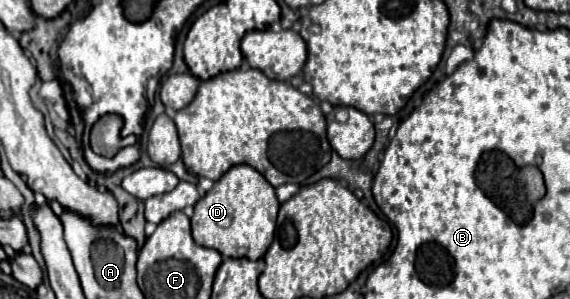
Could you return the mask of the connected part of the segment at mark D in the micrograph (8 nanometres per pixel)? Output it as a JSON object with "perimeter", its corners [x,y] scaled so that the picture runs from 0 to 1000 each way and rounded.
{"perimeter":[[[440,552],[405,559],[346,679],[335,726],[339,806],[381,833],[391,860],[458,866],[479,806],[489,672],[482,632]]]}

